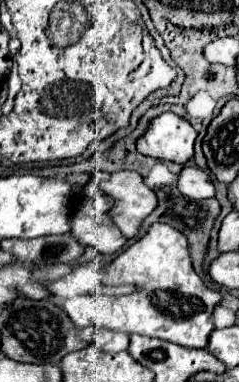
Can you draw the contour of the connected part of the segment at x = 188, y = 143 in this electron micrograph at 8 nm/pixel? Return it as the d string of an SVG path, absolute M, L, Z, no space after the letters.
M175 113L155 117L147 131L137 139L137 151L155 159L187 163L193 157L193 143L197 131L189 121Z

